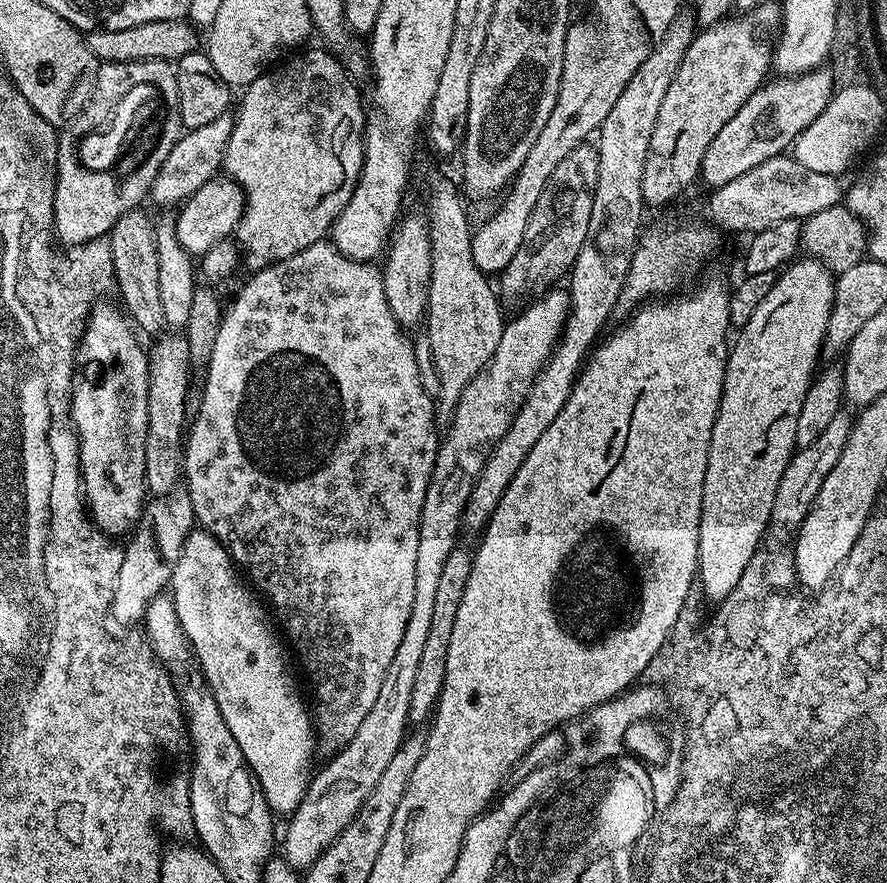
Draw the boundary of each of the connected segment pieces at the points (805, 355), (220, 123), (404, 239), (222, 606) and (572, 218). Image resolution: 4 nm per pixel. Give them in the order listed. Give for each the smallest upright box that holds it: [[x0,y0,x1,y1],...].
[[698,258,836,602],[151,114,233,206],[382,215,432,330],[170,530,318,814],[498,143,598,305]]

